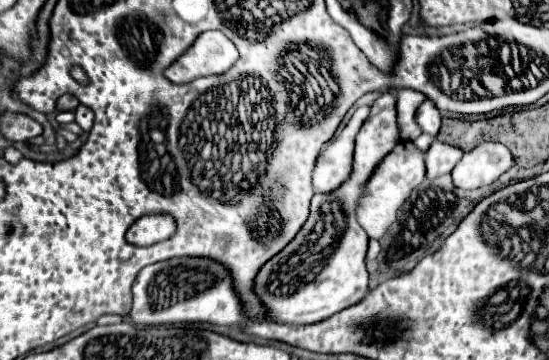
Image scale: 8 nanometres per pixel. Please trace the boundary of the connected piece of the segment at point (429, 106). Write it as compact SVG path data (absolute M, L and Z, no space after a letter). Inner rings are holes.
M426 99L418 111L416 111L416 123L420 125L422 133L428 133L432 137L438 135L440 131L440 111L434 107L434 103L430 99Z

